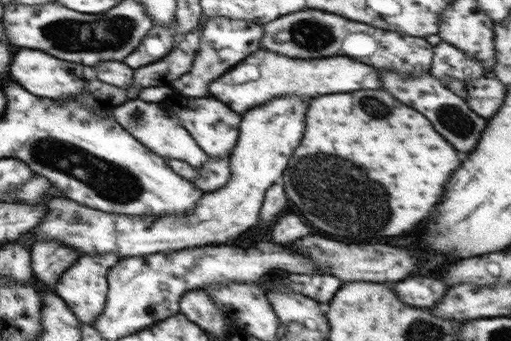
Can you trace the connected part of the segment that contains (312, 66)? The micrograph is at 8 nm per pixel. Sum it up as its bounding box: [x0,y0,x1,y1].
[209,50,379,115]

